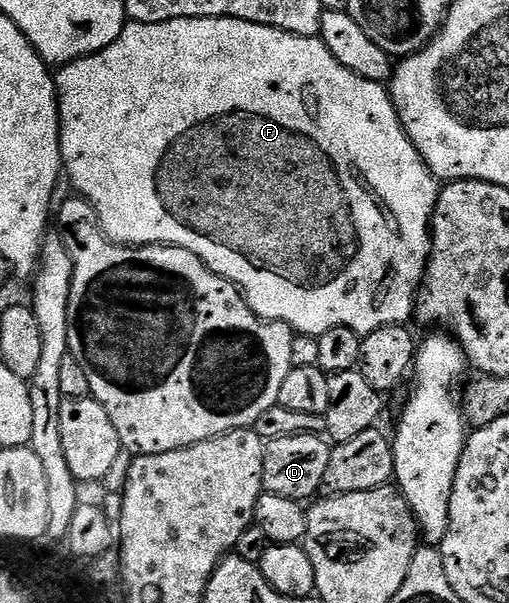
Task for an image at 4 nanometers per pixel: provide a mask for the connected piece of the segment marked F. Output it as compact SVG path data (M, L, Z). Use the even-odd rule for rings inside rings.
M173 19L163 23L130 21L120 33L120 37L112 41L112 45L91 55L85 55L83 59L61 64L56 71L56 86L58 89L58 120L60 121L60 153L65 178L67 180L70 178L71 185L78 190L75 192L94 206L94 212L98 214L98 225L106 232L108 239L114 240L115 243L125 243L135 247L165 245L188 249L188 253L200 257L205 267L210 267L217 275L223 275L225 279L230 280L242 292L247 305L259 317L287 323L295 333L300 335L317 337L328 333L328 329L347 327L355 331L357 335L365 337L381 327L406 325L411 322L414 313L414 296L418 294L418 284L421 283L422 275L426 272L426 261L430 253L430 218L434 216L440 183L431 175L416 145L412 145L412 141L406 135L406 130L402 128L394 102L390 99L389 90L381 83L362 79L356 73L344 69L344 65L340 65L340 61L336 61L336 57L328 53L321 38L293 35L291 31L281 31L275 27L265 27L259 23L239 19Z

